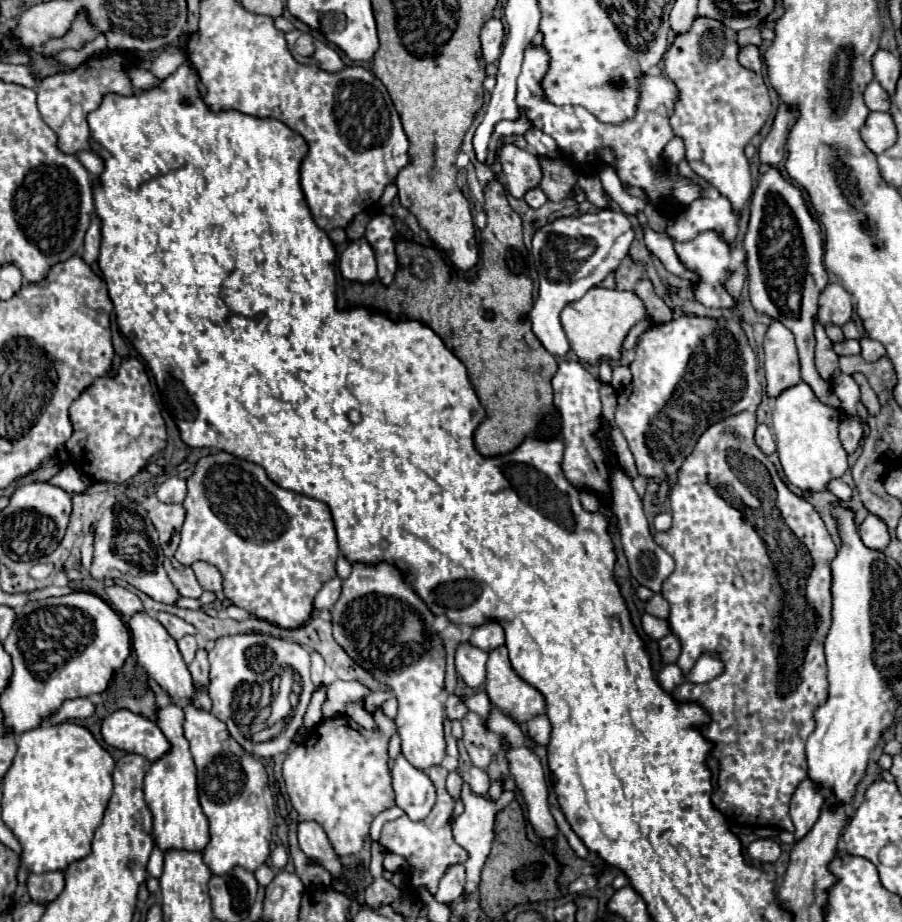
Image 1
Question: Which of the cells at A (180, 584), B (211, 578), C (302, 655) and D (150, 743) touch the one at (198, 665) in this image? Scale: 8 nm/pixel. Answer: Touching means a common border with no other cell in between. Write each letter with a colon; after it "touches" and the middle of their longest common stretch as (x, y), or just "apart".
A: apart
B: apart
C: touches (208, 671)
D: apart

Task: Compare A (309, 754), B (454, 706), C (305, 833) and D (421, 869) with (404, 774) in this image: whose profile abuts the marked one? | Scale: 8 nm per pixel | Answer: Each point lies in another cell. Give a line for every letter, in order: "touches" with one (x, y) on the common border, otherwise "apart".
A: touches (393, 788)
B: apart
C: apart
D: touches (432, 805)

